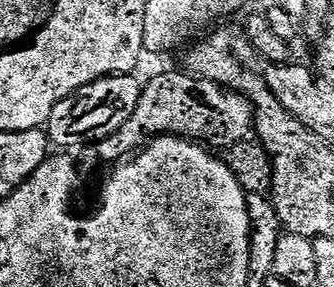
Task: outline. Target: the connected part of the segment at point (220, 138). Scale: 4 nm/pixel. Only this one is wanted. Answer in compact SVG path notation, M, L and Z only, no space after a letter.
M190 71L159 73L148 85L146 82L139 95L135 117L140 127L150 135L178 135L208 146L216 145L220 151L248 140L255 123L254 108L242 93L204 77L196 77Z

